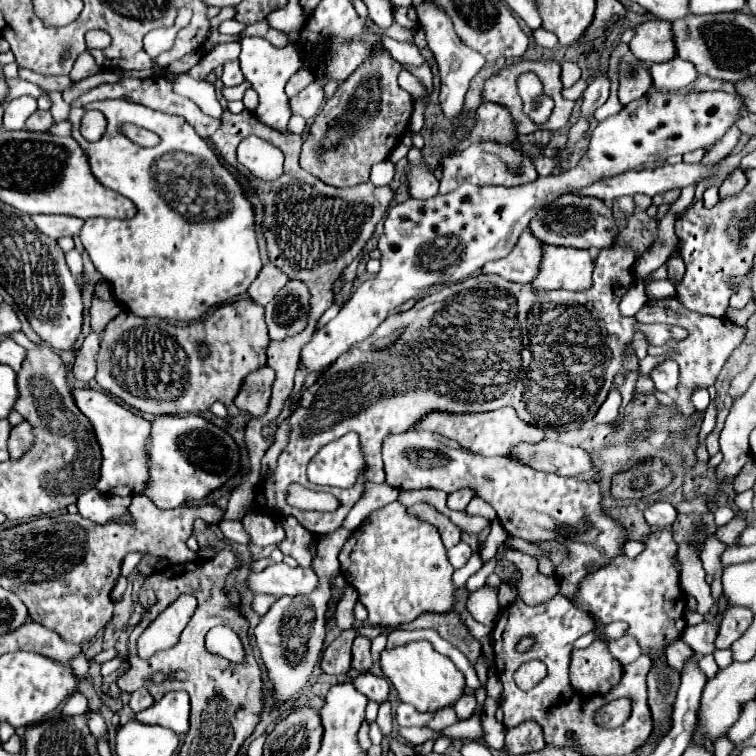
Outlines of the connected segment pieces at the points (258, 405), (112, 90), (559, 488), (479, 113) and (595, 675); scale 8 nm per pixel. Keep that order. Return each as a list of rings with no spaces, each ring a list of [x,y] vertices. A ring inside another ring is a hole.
[[[268,365],[260,367],[260,371],[252,371],[248,377],[244,377],[244,383],[234,399],[236,407],[248,411],[254,417],[264,415],[268,409],[274,379],[276,373]]]
[[[158,73],[156,77],[146,77],[146,79],[138,79],[138,77],[126,77],[118,83],[104,83],[104,85],[98,85],[86,93],[82,93],[78,99],[74,99],[72,107],[84,107],[86,103],[92,103],[92,101],[102,101],[102,99],[128,99],[132,103],[142,103],[146,107],[152,107],[154,111],[164,111],[164,113],[170,113],[170,115],[180,115],[184,117],[192,127],[194,131],[202,137],[202,139],[208,139],[218,127],[220,127],[220,119],[212,119],[208,115],[202,113],[202,109],[188,97],[182,97],[178,93],[172,91],[172,79],[164,73]]]
[[[408,429],[404,433],[398,435],[388,435],[388,439],[384,439],[382,443],[382,459],[384,459],[384,471],[386,471],[386,483],[396,487],[396,489],[424,489],[424,487],[434,487],[440,489],[444,493],[452,493],[458,491],[462,487],[472,487],[476,491],[478,497],[482,497],[484,501],[488,501],[496,513],[498,519],[502,523],[502,527],[508,531],[508,535],[512,537],[520,537],[520,539],[528,539],[528,541],[550,541],[550,539],[568,539],[564,541],[566,545],[578,545],[580,549],[572,549],[570,557],[566,557],[558,567],[556,567],[556,579],[560,585],[560,593],[570,597],[576,589],[578,589],[578,581],[588,575],[592,569],[596,569],[598,565],[608,563],[612,557],[620,555],[620,547],[626,541],[624,531],[620,529],[620,525],[606,517],[600,509],[600,487],[596,483],[588,483],[588,479],[576,479],[576,477],[562,477],[562,475],[552,475],[552,473],[544,473],[544,471],[536,471],[530,469],[526,465],[520,465],[518,461],[510,459],[510,457],[482,457],[476,455],[472,451],[464,451],[464,449],[452,449],[450,445],[458,445],[456,441],[444,439],[438,433],[430,433],[430,431],[414,431]]]
[[[484,101],[476,109],[476,125],[470,133],[470,139],[464,139],[456,149],[464,149],[470,143],[478,141],[498,141],[498,143],[512,143],[516,135],[516,123],[506,107],[498,103]]]
[[[596,639],[586,649],[574,649],[570,661],[570,683],[582,695],[606,695],[620,683],[622,665],[608,651],[606,641]]]

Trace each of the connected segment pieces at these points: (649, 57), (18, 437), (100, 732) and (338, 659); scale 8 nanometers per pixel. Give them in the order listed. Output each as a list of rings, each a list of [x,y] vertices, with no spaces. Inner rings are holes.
[[[646,21],[638,25],[630,41],[632,55],[642,63],[664,63],[676,57],[668,21]]]
[[[28,421],[14,425],[10,431],[10,437],[8,437],[10,459],[20,459],[30,445],[32,445],[32,427],[28,425]]]
[[[88,709],[84,715],[88,717],[88,719],[86,719],[86,723],[88,723],[88,727],[90,727],[92,735],[96,735],[96,737],[104,737],[104,735],[106,735],[106,725],[104,725],[102,717],[100,717],[98,713],[90,711],[90,709]]]
[[[342,631],[338,639],[330,643],[330,647],[322,653],[320,669],[330,675],[344,675],[351,670],[352,641],[358,637],[356,631]]]

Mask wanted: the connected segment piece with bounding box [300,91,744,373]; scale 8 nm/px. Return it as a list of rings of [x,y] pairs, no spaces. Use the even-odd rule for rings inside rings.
[[[648,91],[644,97],[626,105],[618,115],[598,123],[598,127],[592,131],[586,155],[580,159],[580,163],[574,169],[568,169],[560,175],[538,177],[536,181],[520,187],[476,187],[476,185],[464,183],[464,187],[458,187],[456,191],[446,195],[438,193],[426,201],[408,199],[404,203],[390,207],[384,221],[384,235],[378,241],[378,249],[382,253],[380,273],[364,281],[352,293],[352,297],[342,305],[340,313],[314,333],[314,337],[300,351],[300,365],[304,365],[308,373],[326,371],[328,365],[334,363],[334,359],[338,359],[358,341],[366,339],[388,317],[388,313],[392,313],[406,299],[422,299],[432,289],[478,275],[484,263],[506,257],[516,245],[520,233],[528,227],[530,219],[548,203],[558,199],[562,193],[590,185],[600,177],[620,175],[628,169],[640,169],[644,163],[654,163],[654,161],[664,163],[668,155],[684,155],[700,147],[710,147],[714,141],[718,141],[726,133],[730,125],[734,125],[740,107],[744,107],[742,97],[722,93],[722,91],[704,91],[704,93],[690,91],[686,95],[666,93],[666,91],[652,91],[652,93]]]

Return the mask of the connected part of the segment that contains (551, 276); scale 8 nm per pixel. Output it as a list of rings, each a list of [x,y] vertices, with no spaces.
[[[546,245],[540,259],[540,271],[536,273],[536,279],[530,281],[532,291],[584,291],[592,283],[592,263],[594,253],[590,253],[588,249]]]

